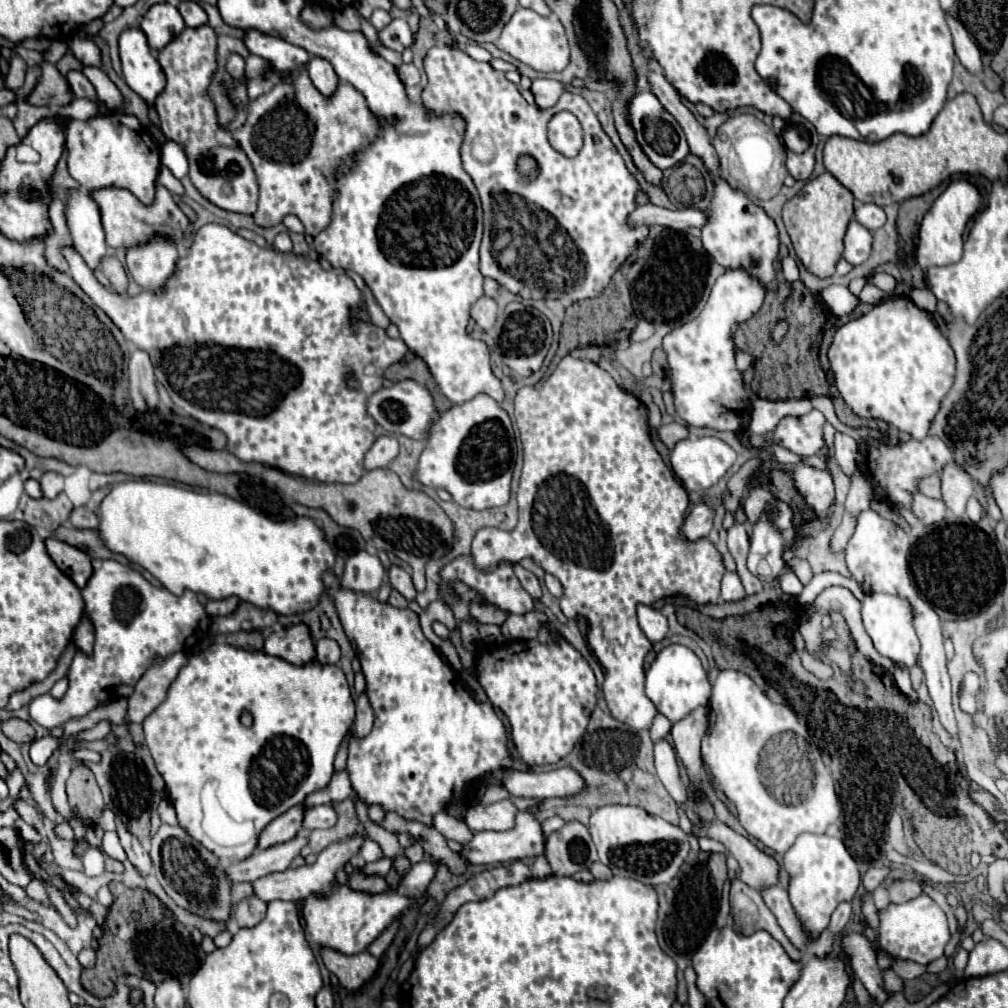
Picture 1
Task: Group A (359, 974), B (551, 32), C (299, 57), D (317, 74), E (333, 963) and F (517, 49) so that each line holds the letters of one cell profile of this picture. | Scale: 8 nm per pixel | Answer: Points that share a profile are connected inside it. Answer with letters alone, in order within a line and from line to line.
A E
B F
C
D

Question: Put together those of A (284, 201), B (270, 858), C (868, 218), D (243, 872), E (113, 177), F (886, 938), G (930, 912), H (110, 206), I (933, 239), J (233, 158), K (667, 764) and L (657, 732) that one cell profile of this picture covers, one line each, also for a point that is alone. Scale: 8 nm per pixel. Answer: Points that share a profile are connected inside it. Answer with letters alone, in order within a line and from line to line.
A
B D
C
E
F G
H
I
J
K
L

